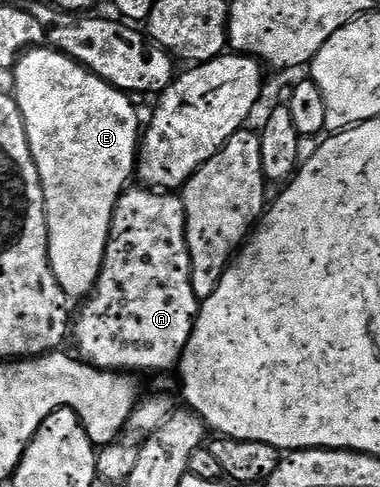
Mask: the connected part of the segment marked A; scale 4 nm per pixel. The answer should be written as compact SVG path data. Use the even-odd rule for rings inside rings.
M139 188L140 190L125 189L116 202L116 207L112 213L112 223L110 224L110 236L106 244L104 253L104 263L102 272L96 281L96 287L88 295L84 306L80 310L80 315L74 318L74 338L76 334L76 346L79 357L87 362L89 366L96 366L99 370L114 370L117 372L137 372L136 370L168 370L179 363L184 354L186 344L194 332L196 317L200 314L201 299L197 298L192 281L190 280L190 252L186 244L186 212L184 211L184 200L179 193L161 192L155 188Z

